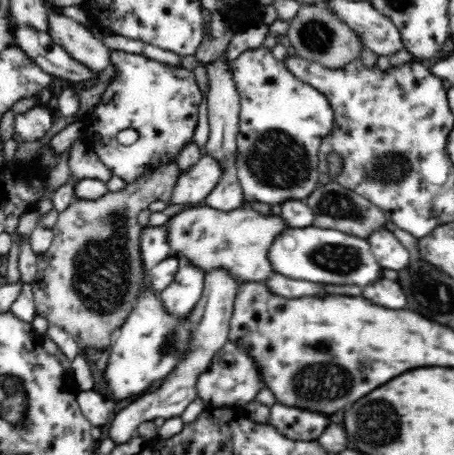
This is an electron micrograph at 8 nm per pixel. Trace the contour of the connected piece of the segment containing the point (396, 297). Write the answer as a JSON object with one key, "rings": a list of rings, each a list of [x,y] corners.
{"rings":[[[380,276],[368,286],[362,287],[362,296],[376,302],[378,306],[392,308],[392,310],[400,310],[408,304],[402,285],[388,277]]]}

